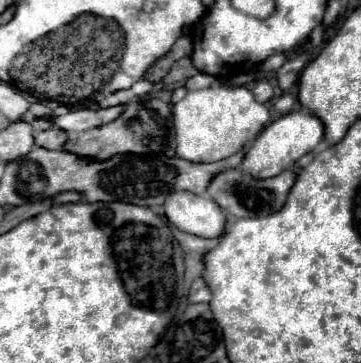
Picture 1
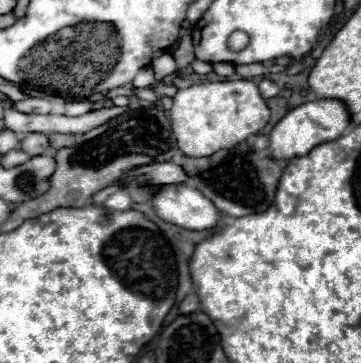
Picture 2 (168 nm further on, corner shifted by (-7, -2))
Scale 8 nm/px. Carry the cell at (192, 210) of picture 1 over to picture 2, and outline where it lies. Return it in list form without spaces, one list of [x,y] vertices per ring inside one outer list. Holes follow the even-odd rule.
[[[188,184],[164,186],[154,196],[154,210],[162,220],[186,230],[212,230],[220,222],[216,206]]]

